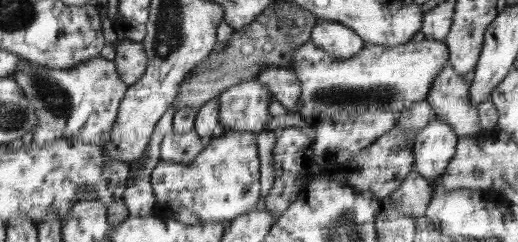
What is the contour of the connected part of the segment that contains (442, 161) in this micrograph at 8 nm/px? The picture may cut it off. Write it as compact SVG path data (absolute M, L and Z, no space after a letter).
M434 115L432 120L415 136L414 170L432 184L447 170L448 163L456 154L457 146L458 136L454 128Z

